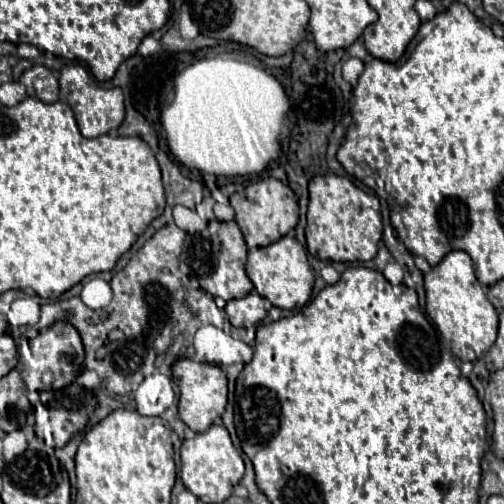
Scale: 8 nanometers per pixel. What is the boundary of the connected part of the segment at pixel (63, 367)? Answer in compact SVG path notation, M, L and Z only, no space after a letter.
M56 321L46 331L42 331L36 339L30 339L30 353L32 353L32 363L24 363L24 369L20 371L28 391L44 391L44 383L40 379L44 371L52 371L56 377L52 389L62 389L74 383L78 373L84 369L84 345L80 333L68 321Z

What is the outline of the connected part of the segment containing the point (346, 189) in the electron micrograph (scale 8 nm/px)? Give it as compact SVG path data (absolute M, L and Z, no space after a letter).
M334 173L316 175L310 181L310 203L308 203L308 225L306 245L310 255L322 261L370 261L376 257L378 241L382 237L382 215L380 203L374 195L358 189L348 177Z

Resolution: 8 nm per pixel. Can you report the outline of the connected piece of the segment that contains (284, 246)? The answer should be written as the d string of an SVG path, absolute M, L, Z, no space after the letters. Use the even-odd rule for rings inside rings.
M284 235L284 239L260 247L256 251L248 253L246 273L250 281L254 283L254 289L264 295L274 307L280 309L300 309L308 303L314 287L314 269L308 263L306 249L298 243L294 235Z

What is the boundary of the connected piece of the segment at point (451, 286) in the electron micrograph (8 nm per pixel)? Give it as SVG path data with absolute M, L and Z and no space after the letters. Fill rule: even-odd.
M450 251L444 259L424 275L426 285L426 313L448 339L452 353L460 361L480 359L496 341L498 313L486 299L484 287L474 275L474 263L466 251Z

